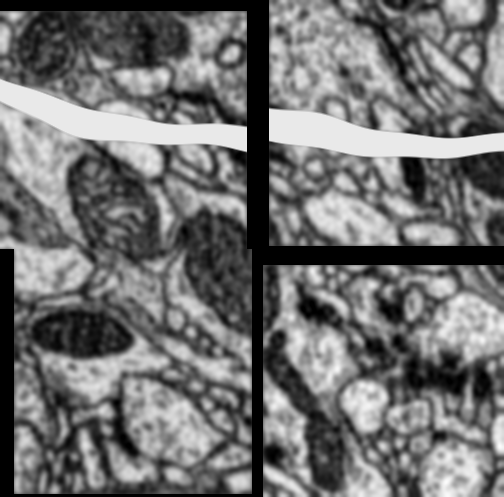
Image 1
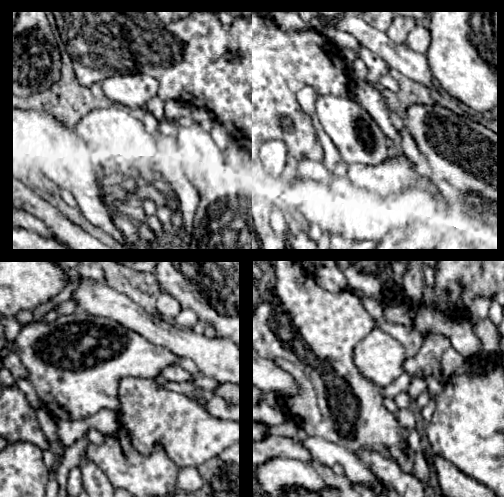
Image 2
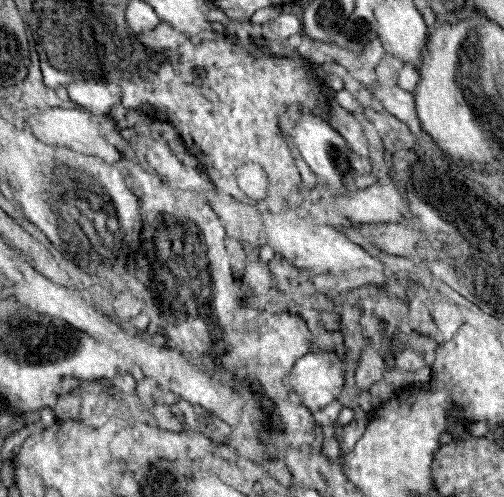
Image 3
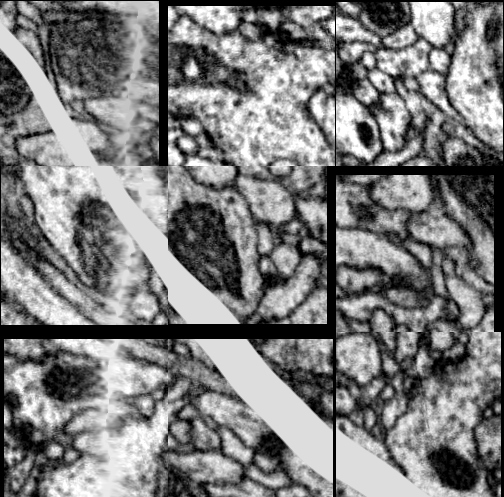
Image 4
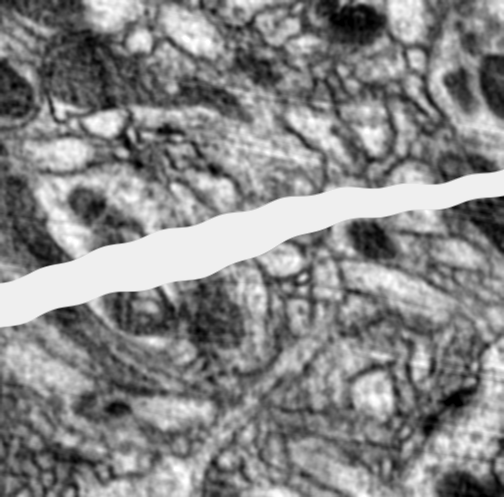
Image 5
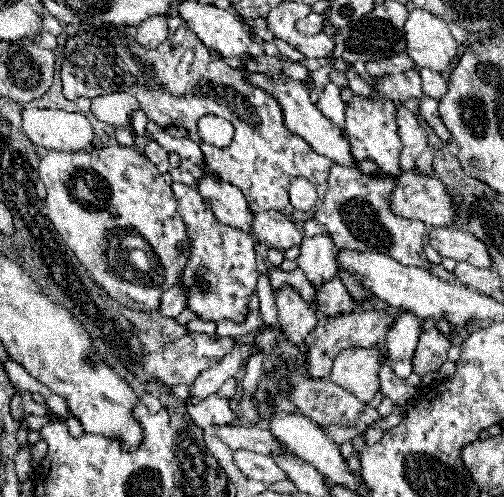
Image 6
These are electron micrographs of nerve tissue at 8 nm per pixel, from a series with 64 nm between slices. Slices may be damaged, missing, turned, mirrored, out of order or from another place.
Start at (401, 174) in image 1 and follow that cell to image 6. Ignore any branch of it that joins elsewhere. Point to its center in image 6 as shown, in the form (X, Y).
(301, 116)

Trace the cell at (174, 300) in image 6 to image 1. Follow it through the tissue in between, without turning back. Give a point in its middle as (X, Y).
(176, 321)

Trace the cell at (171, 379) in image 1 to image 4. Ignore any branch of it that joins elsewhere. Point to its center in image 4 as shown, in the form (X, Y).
(145, 404)

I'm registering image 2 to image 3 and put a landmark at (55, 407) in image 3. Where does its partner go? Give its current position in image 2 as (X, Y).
(114, 409)

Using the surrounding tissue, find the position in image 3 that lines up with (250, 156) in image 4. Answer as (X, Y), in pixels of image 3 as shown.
(221, 164)

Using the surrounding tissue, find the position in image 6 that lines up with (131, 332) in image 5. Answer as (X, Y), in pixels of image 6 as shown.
(115, 280)

